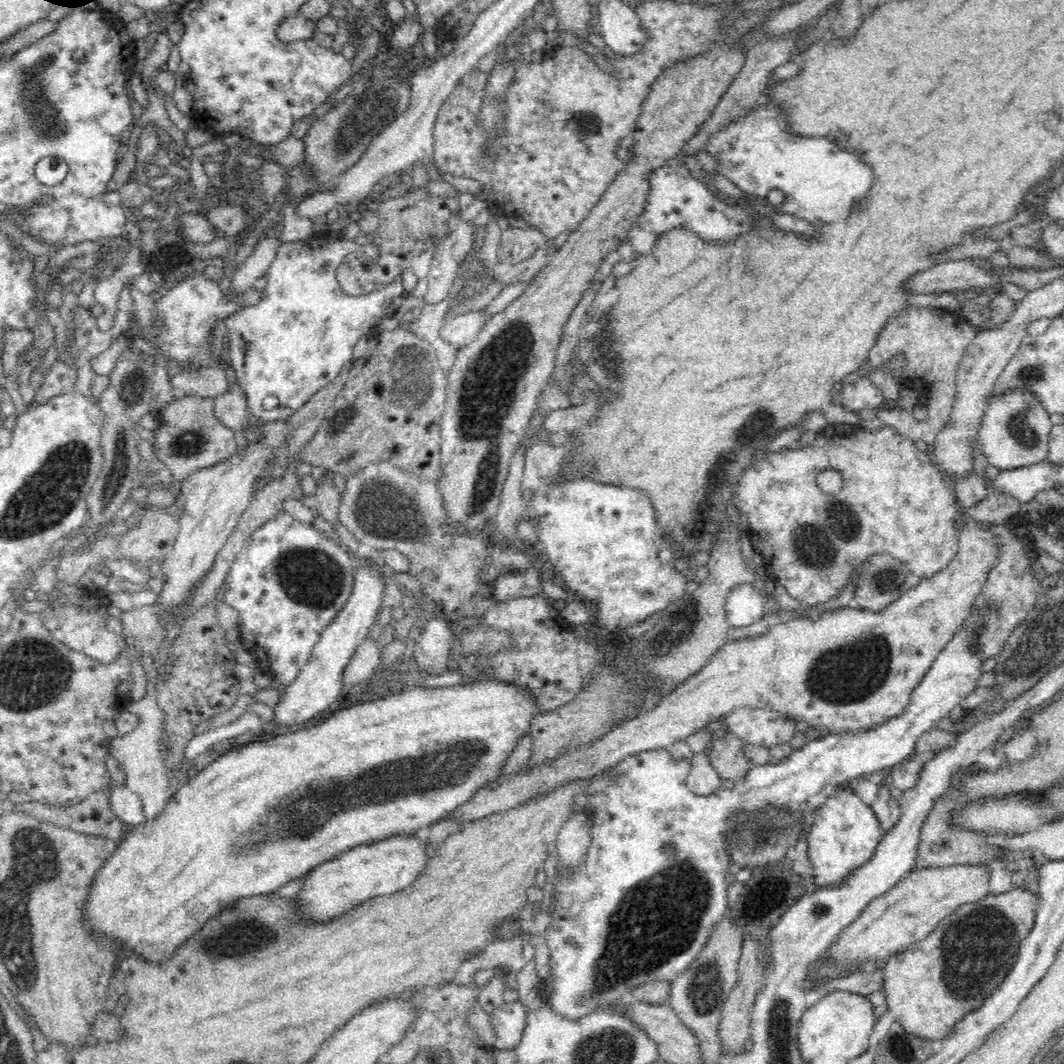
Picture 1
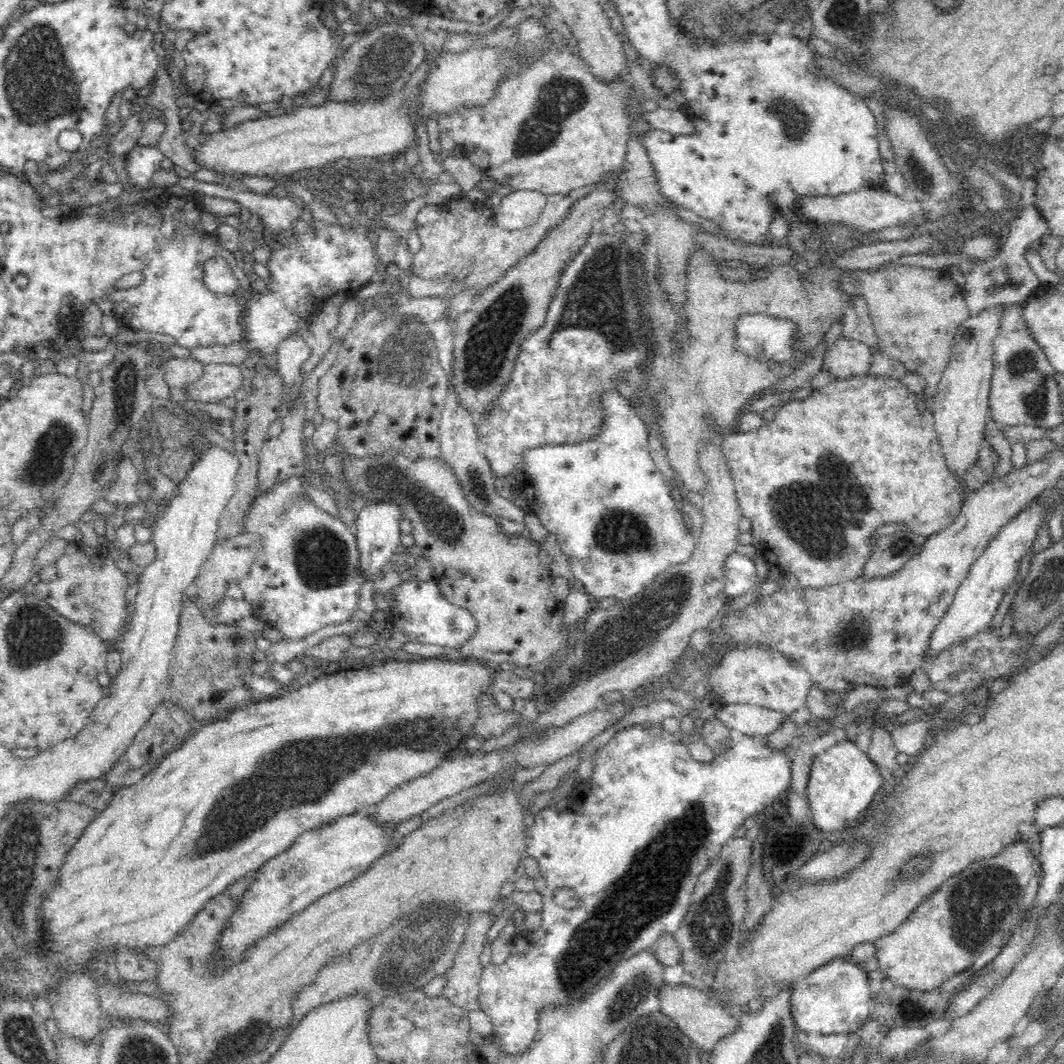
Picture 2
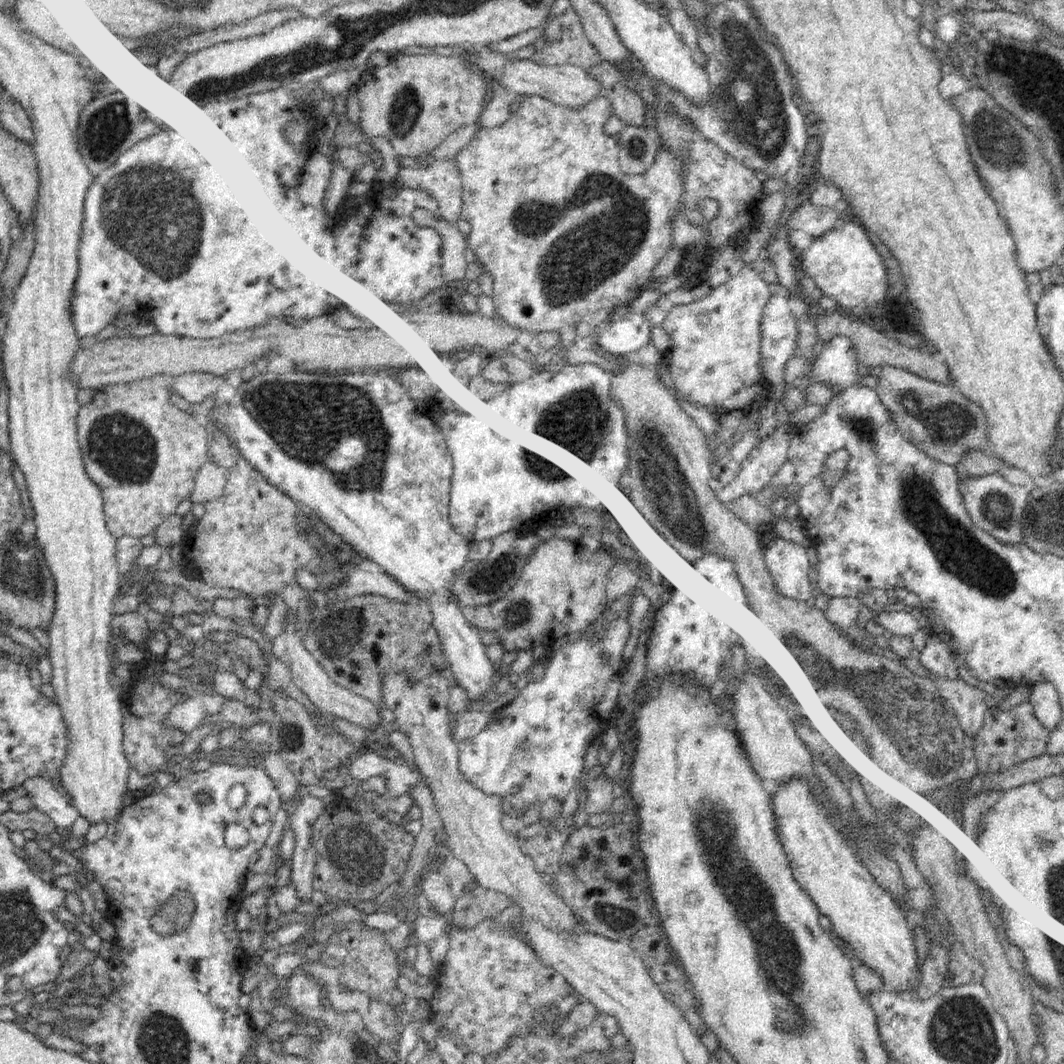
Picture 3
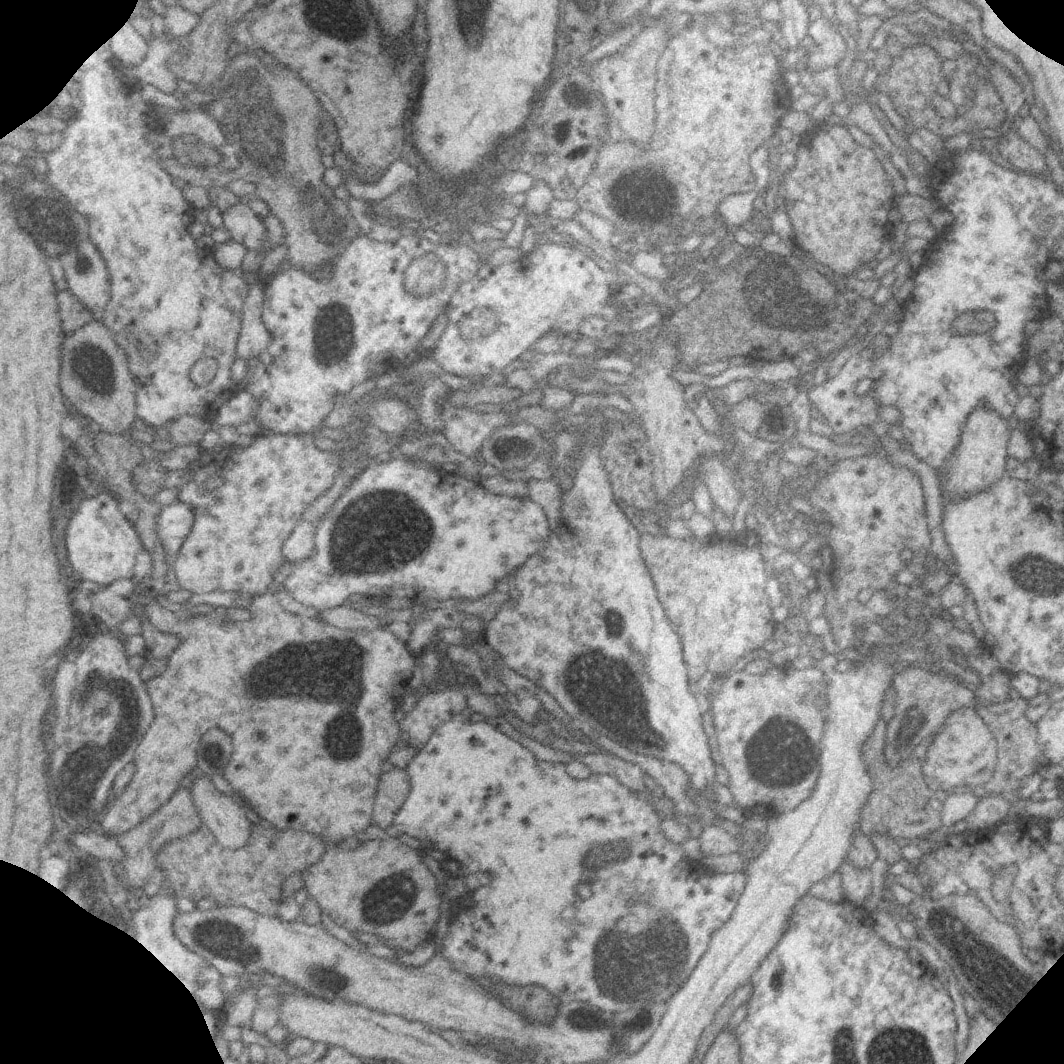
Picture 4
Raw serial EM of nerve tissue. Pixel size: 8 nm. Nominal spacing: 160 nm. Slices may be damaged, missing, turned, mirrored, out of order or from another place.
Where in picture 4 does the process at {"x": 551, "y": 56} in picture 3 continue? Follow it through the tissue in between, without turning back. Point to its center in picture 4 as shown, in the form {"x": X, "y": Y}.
{"x": 196, "y": 866}

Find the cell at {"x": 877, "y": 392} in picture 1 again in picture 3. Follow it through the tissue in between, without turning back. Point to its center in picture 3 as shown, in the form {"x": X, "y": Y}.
{"x": 442, "y": 179}

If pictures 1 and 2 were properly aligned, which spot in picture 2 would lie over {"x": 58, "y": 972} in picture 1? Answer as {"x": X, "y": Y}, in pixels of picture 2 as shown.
{"x": 57, "y": 936}

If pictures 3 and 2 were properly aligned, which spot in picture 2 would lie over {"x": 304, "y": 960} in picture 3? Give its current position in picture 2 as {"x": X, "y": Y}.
{"x": 83, "y": 409}

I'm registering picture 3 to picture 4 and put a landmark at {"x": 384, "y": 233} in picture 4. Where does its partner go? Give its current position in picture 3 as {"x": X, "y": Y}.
{"x": 727, "y": 698}

